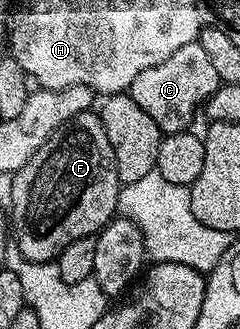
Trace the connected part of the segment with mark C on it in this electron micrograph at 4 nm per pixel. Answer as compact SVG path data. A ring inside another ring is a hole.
M199 42L181 45L173 57L165 57L157 65L137 73L132 81L129 94L153 121L157 121L159 130L172 135L178 131L186 131L192 126L195 114L200 114L201 108L209 97L221 86L217 77L217 69L209 62L205 49L201 49Z

